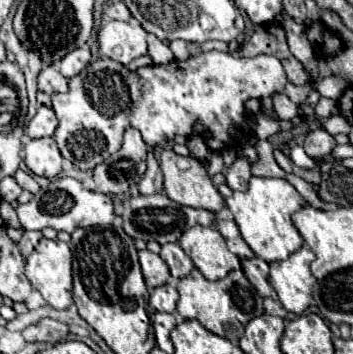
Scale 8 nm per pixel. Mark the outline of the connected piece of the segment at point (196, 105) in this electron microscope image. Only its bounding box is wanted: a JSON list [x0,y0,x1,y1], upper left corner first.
[53,51,287,171]

